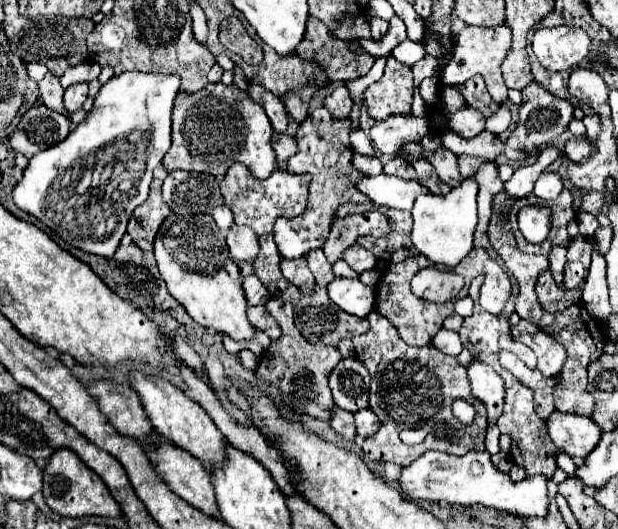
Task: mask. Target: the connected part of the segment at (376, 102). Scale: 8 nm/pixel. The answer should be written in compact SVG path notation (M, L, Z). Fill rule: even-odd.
M388 55L388 63L382 79L372 83L364 93L368 113L376 121L386 119L388 115L410 113L412 91L414 85L412 85L410 67L398 63L392 55Z

